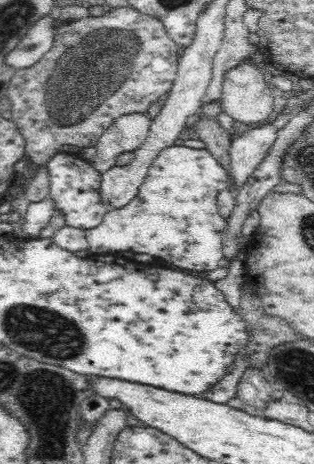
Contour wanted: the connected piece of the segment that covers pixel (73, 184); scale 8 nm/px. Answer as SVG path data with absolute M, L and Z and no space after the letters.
M56 152L43 164L43 168L48 177L47 198L54 203L54 210L60 211L66 225L86 230L96 226L101 221L101 216L111 208L100 201L100 171L94 168L90 160L83 160L80 154Z

